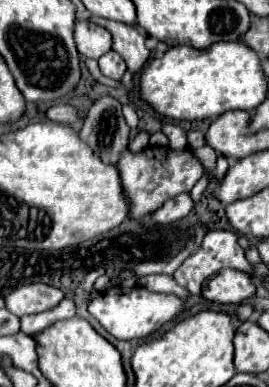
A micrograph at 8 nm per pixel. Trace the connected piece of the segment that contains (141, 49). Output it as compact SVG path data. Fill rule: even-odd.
M88 17L88 21L102 25L112 33L112 39L114 39L112 49L124 57L124 61L132 73L140 71L146 65L150 51L146 49L144 33L140 33L136 27L120 23L120 21L108 21L108 19L100 19L100 17Z

